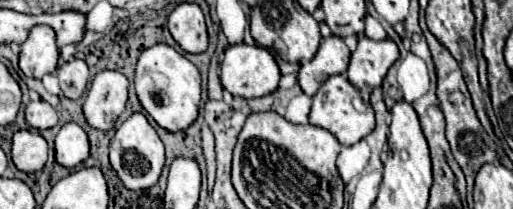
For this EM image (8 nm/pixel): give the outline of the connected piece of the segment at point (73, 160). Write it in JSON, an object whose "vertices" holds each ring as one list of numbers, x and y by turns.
{"vertices":[[68,122,56,134,56,162,60,162,62,166,78,166,88,158,88,150,88,136,78,124]]}

